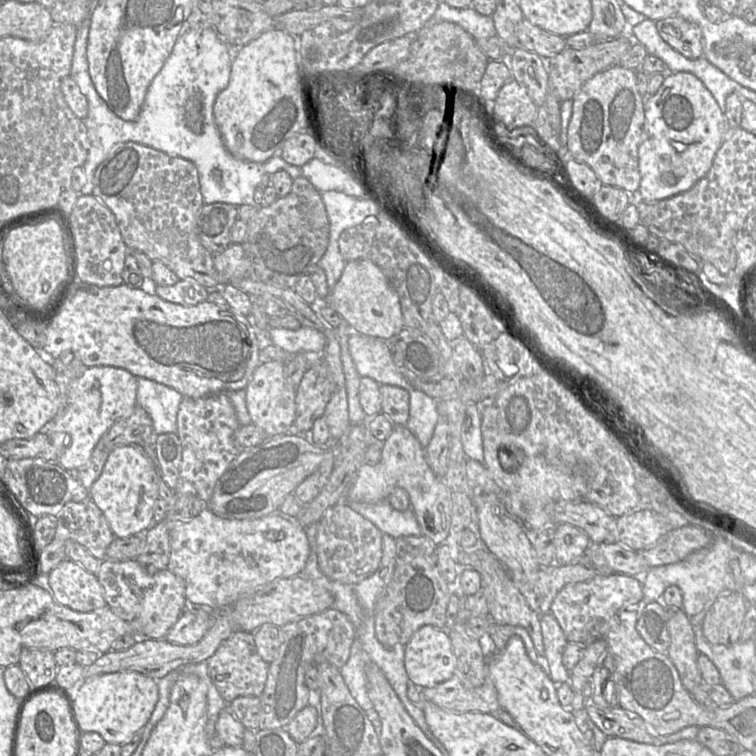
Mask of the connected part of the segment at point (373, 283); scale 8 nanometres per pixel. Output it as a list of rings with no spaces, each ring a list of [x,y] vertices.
[[[369,260],[346,262],[334,288],[320,301],[333,308],[356,332],[366,336],[390,340],[405,327],[396,291],[380,268]]]

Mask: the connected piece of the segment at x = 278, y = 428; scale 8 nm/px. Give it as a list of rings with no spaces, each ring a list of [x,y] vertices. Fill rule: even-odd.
[[[267,361],[261,363],[254,371],[245,390],[245,400],[251,422],[261,428],[269,437],[289,433],[295,421],[296,389],[292,388],[284,378],[284,363]]]

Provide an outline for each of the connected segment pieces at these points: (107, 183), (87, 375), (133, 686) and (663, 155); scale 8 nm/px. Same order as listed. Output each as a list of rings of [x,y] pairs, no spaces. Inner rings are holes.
[[[123,143],[111,151],[108,157],[97,167],[93,179],[92,195],[114,214],[123,241],[130,251],[140,251],[151,261],[162,262],[180,280],[194,279],[207,289],[217,289],[226,284],[231,284],[248,295],[272,297],[274,300],[280,301],[287,309],[288,314],[296,317],[302,327],[309,327],[321,332],[328,327],[316,310],[316,305],[305,303],[293,289],[253,281],[248,277],[228,280],[216,271],[213,262],[214,255],[203,247],[197,235],[198,215],[204,202],[200,192],[198,171],[189,160],[170,156],[139,143]]]
[[[112,366],[89,367],[71,382],[66,405],[40,431],[46,434],[64,432],[70,436],[70,444],[58,457],[57,463],[69,472],[85,466],[99,440],[119,419],[130,416],[137,405],[137,378],[123,368]]]
[[[125,671],[97,675],[84,681],[75,692],[74,709],[82,732],[97,732],[106,743],[127,744],[148,723],[158,701],[157,680]]]
[[[668,72],[665,75],[665,80],[664,80],[663,84],[661,85],[660,89],[657,91],[657,93],[655,93],[652,96],[647,96],[646,97],[645,102],[644,102],[644,108],[645,108],[645,123],[644,123],[644,129],[643,129],[643,141],[642,141],[642,143],[640,144],[640,146],[638,148],[638,164],[639,164],[639,172],[640,172],[640,175],[641,175],[641,182],[640,182],[640,186],[639,186],[639,189],[638,189],[637,193],[629,193],[632,196],[632,201],[636,202],[636,200],[638,200],[638,208],[639,208],[639,202],[659,201],[659,200],[662,200],[662,199],[670,198],[674,195],[677,195],[679,193],[682,193],[682,192],[685,192],[689,189],[691,189],[710,170],[710,168],[713,164],[713,160],[715,158],[715,155],[716,155],[717,151],[719,150],[721,144],[725,140],[726,132],[730,128],[729,125],[728,125],[728,120],[727,120],[725,114],[722,113],[716,99],[712,95],[712,93],[706,88],[706,86],[703,84],[703,82],[698,77],[696,77],[694,74],[689,73],[689,72]]]

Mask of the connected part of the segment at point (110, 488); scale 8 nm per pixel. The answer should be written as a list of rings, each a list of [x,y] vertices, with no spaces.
[[[118,446],[111,450],[101,475],[89,489],[89,498],[103,512],[115,538],[144,534],[151,527],[160,479],[160,470],[155,470],[142,446]]]

